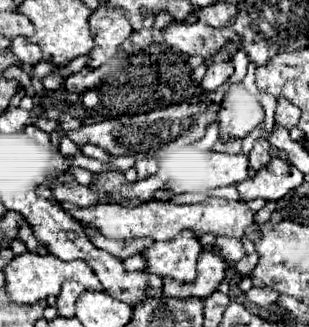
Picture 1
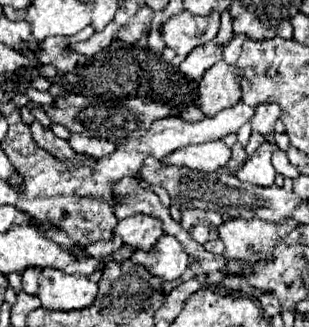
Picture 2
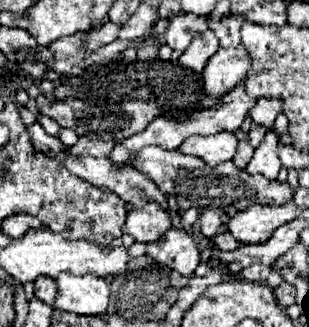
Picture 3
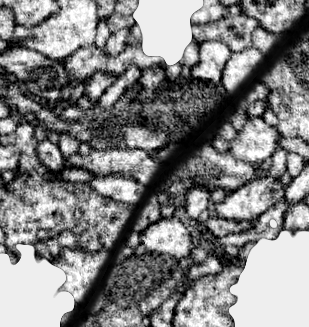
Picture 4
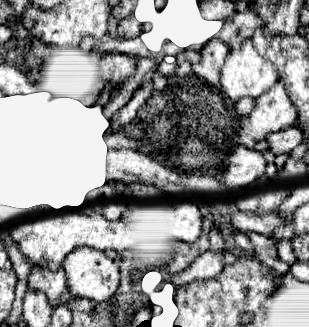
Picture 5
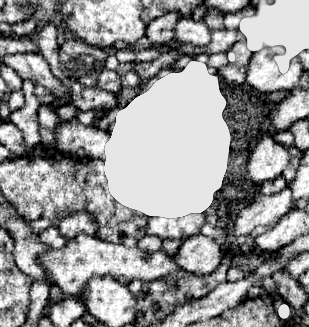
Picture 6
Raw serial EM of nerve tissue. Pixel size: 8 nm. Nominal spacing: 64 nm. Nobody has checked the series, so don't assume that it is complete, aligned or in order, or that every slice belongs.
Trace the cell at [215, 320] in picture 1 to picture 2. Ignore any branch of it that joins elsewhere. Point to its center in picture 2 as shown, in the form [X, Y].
[175, 300]

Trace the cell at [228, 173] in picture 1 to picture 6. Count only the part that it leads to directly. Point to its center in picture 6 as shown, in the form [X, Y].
[270, 158]

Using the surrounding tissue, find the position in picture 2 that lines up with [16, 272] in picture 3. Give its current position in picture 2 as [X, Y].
[5, 264]

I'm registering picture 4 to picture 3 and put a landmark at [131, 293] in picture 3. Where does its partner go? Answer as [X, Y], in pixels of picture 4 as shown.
[123, 284]

